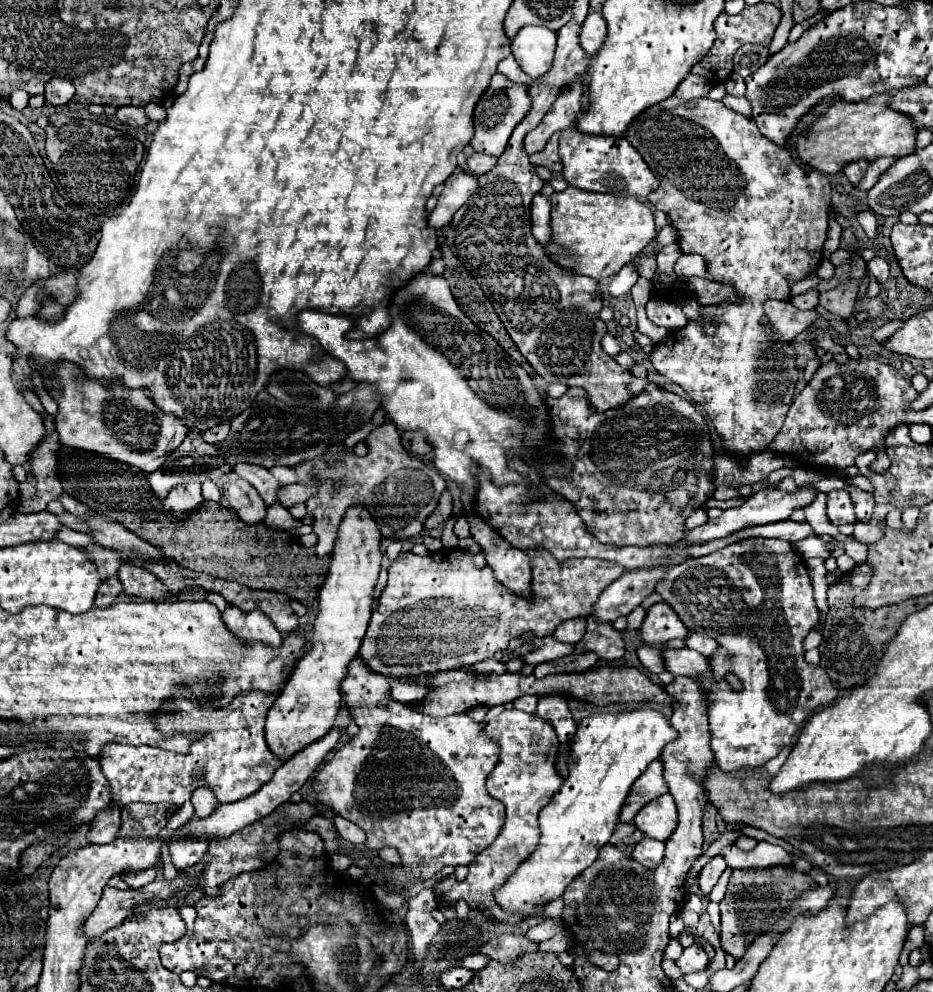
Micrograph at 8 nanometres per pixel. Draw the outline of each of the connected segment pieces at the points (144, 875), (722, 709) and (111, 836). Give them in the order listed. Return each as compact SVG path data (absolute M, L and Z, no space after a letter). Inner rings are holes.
M149 868L149 870L141 870L141 872L127 872L123 876L123 880L129 884L129 886L145 886L149 882L155 880L155 868Z
M745 538L713 554L681 562L671 568L655 588L685 626L691 626L693 632L707 632L719 642L719 650L711 656L713 686L709 694L709 730L715 764L725 774L767 764L791 744L799 726L817 706L827 706L839 696L827 672L821 666L813 666L803 660L803 638L817 624L819 610L813 598L813 584L805 564L801 562L803 558L795 552L791 542L779 538ZM727 672L741 678L741 692L729 690L731 686L723 680Z
M111 804L109 810L101 810L97 814L97 820L93 820L91 828L89 828L89 834L87 834L87 840L89 844L105 844L105 842L111 842L117 838L119 834L119 822L121 820L121 814L119 814L119 806L117 804Z

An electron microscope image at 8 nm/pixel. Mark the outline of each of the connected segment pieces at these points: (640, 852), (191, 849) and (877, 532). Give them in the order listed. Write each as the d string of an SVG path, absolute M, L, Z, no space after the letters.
M643 838L635 850L633 850L633 858L643 864L645 868L655 868L661 864L663 860L663 854L665 854L665 844L655 840L655 838Z
M199 838L175 840L173 844L169 844L169 856L175 870L185 870L195 866L205 852L207 852L207 840L199 840Z
M871 520L869 524L855 524L853 536L863 544L871 544L883 536L883 530L875 524L875 520Z

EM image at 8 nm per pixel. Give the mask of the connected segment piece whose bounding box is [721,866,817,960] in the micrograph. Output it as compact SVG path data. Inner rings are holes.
M787 866L733 870L727 894L721 900L721 948L735 960L741 960L753 940L771 930L771 926L775 926L783 918L785 910L789 906L795 906L799 896L815 886L817 884L809 874L795 872Z

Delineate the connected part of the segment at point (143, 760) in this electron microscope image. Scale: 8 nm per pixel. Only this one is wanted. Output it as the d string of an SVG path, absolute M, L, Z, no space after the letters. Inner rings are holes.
M175 688L173 698L165 700L165 710L153 712L153 722L163 734L203 734L197 738L187 754L163 750L151 746L121 746L107 742L99 756L101 770L111 784L113 800L119 806L131 802L167 802L181 806L191 798L193 788L207 786L213 790L219 802L235 802L257 792L271 780L273 772L283 764L265 742L265 716L277 692L251 692L235 696L227 706L213 708L213 702L205 698L187 696L185 688Z

